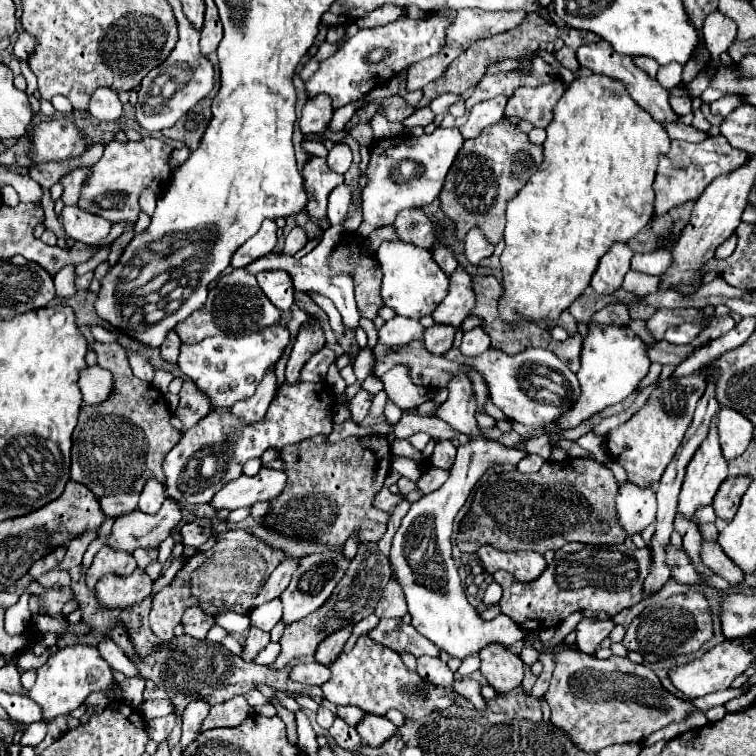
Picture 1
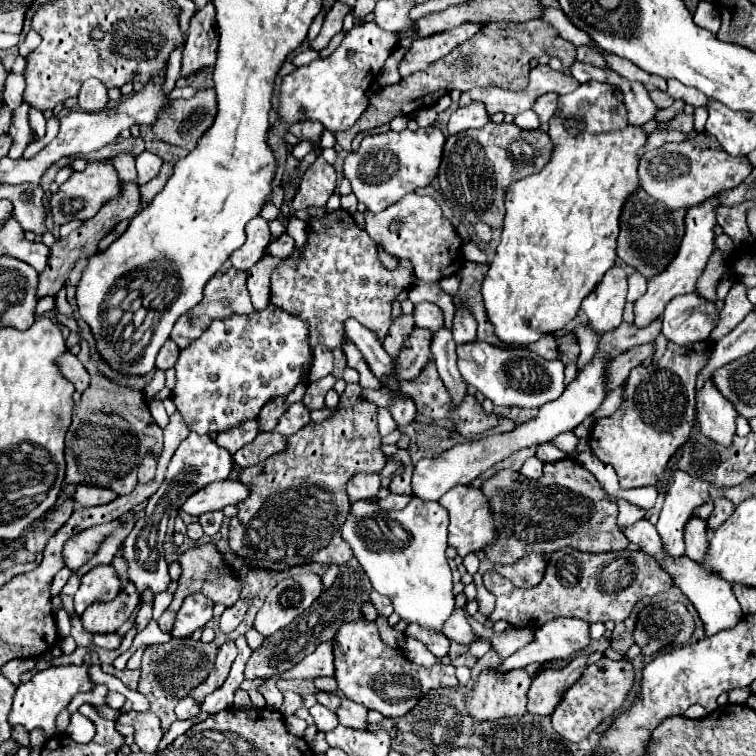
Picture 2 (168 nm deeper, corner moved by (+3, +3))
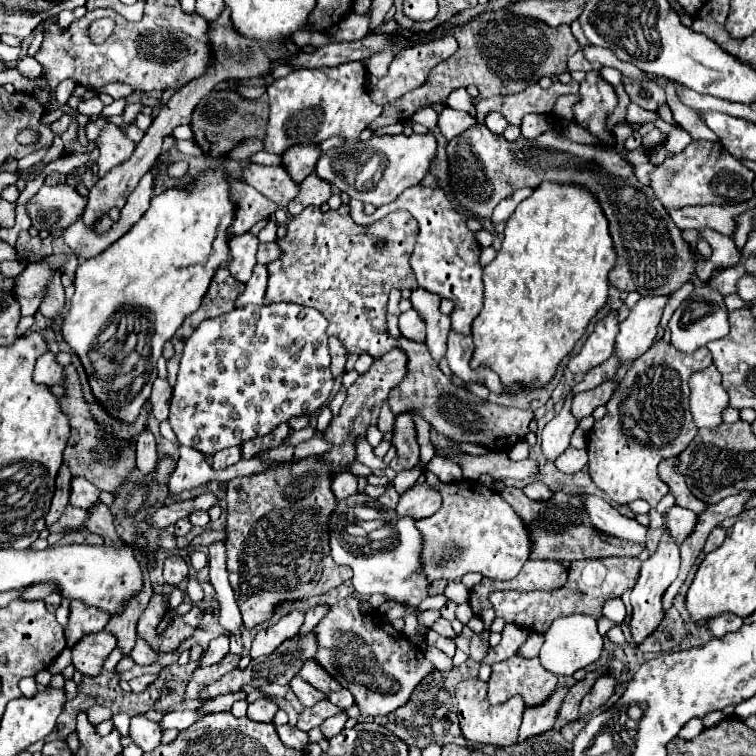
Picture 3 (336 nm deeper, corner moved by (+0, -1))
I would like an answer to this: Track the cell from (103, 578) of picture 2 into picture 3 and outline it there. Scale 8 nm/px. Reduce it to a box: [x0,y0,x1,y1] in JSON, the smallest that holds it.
[65,602,109,648]

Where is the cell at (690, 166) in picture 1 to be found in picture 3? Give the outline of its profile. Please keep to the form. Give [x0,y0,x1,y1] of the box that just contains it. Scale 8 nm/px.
[651,140,755,208]

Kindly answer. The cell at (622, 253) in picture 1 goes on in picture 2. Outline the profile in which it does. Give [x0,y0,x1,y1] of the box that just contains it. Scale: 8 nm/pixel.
[582,264,626,334]

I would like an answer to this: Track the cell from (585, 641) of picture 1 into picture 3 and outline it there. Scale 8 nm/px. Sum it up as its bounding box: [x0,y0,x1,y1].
[519,686,569,744]

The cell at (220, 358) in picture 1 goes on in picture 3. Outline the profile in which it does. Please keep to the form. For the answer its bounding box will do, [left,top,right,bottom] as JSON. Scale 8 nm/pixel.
[169,302,333,456]

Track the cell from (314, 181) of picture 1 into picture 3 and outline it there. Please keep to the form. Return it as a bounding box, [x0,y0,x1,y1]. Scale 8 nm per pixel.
[287,174,331,216]

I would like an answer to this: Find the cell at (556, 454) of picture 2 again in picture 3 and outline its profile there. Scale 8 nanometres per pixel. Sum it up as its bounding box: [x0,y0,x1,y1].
[541,394,577,462]

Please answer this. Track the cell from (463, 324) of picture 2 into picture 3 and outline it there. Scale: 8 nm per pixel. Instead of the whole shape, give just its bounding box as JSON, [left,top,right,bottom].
[349,184,483,334]

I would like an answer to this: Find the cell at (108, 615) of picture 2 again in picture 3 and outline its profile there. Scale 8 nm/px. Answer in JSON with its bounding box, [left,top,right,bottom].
[71,630,117,676]

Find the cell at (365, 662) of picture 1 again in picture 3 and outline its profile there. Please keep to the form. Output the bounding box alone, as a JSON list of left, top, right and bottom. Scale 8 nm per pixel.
[313,598,433,716]

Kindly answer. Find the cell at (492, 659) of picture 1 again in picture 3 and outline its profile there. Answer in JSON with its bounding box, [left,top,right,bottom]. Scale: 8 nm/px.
[455,680,525,748]

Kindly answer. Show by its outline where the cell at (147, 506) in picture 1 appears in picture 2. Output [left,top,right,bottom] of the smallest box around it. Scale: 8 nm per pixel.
[138,456,156,484]

